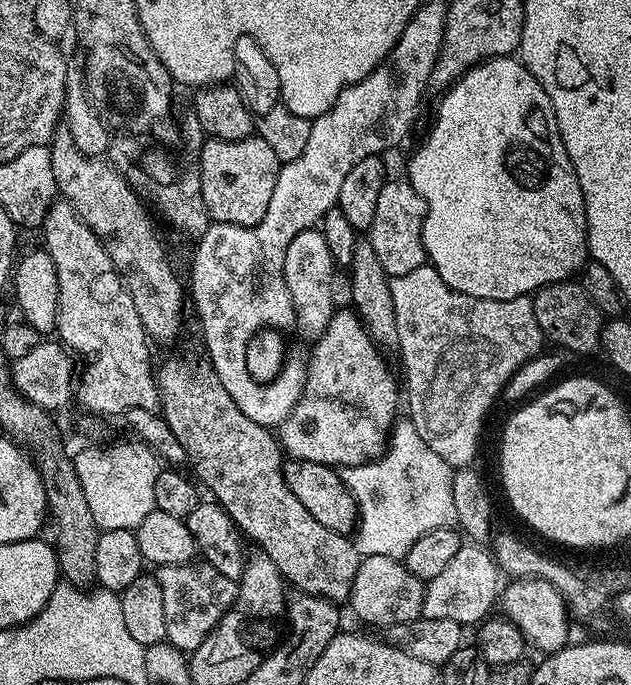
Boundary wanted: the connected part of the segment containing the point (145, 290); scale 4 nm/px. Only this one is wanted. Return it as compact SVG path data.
M57 127L50 147L57 193L74 206L78 218L94 230L106 254L110 254L110 262L114 262L116 272L134 302L134 310L138 310L138 318L142 318L149 341L174 339L184 324L186 284L176 277L171 262L164 257L164 244L152 229L145 201L107 159L82 154L68 127Z

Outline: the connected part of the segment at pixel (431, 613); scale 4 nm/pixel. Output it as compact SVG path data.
M464 542L454 559L425 583L420 614L425 620L450 618L450 622L458 622L461 626L476 626L497 607L501 595L502 573L496 565L496 557L479 543Z

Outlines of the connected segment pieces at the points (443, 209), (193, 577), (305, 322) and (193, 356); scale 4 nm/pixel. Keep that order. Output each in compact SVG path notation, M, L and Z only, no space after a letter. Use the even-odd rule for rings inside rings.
M495 56L493 60L483 60L481 64L475 64L441 96L444 97L436 108L436 121L433 122L428 137L421 142L420 149L409 158L406 172L406 179L414 186L414 190L418 190L428 207L422 226L422 242L427 263L431 264L434 270L438 270L442 282L446 282L448 288L458 290L462 294L470 294L474 298L509 300L534 294L547 284L572 280L575 272L577 275L590 260L582 186L578 186L578 174L574 174L570 154L566 154L566 146L560 137L554 106L546 90L542 90L538 78L534 78L534 74L530 74L530 70L526 70L526 66L520 63L519 59L512 56Z
M203 562L191 564L161 564L155 573L157 582L162 586L162 594L166 598L166 640L180 652L191 654L203 640L221 623L220 620L232 606L237 603L237 581L226 578L226 574L218 574L214 566Z
M319 227L307 228L294 234L294 242L286 250L284 277L290 290L292 305L296 311L295 327L308 331L309 341L314 342L330 326L332 313L337 311L336 296L332 293L332 275L338 271L334 263L330 246L327 245Z
M199 343L196 344L186 345L181 352L166 357L161 364L159 361L155 369L156 388L160 391L160 412L170 430L174 430L174 438L182 442L182 450L186 450L188 455L187 463L192 464L196 471L195 479L206 492L208 487L207 495L226 509L241 533L251 543L253 540L261 553L269 556L296 592L314 594L333 602L347 601L352 594L354 574L358 574L362 559L360 551L345 533L330 530L322 526L322 522L314 522L310 510L294 498L290 486L286 486L283 470L286 460L273 429L250 422L250 418L238 410L230 394L226 394L226 386L222 386L207 351Z

